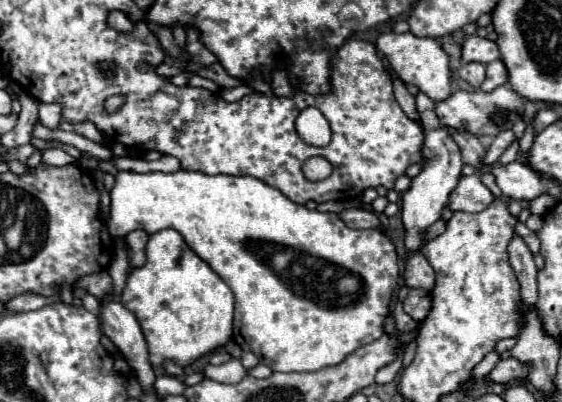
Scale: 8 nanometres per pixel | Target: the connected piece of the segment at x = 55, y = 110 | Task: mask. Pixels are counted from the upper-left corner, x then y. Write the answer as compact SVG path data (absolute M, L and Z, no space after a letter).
M53 102L53 104L39 104L39 122L49 128L49 130L57 130L59 124L63 122L63 106L61 102Z

